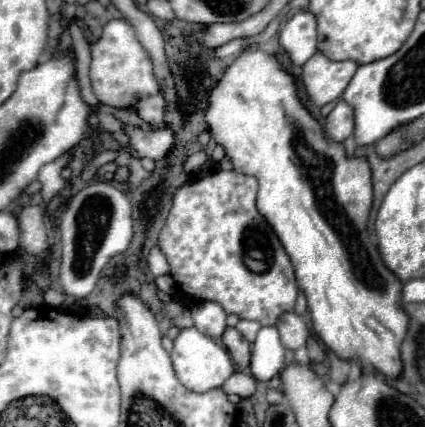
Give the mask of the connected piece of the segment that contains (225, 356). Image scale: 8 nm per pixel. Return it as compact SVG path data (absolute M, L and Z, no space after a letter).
M184 328L178 334L170 356L172 356L172 364L174 364L174 372L176 372L178 380L192 392L208 392L212 388L220 388L236 370L226 348L222 348L222 344L218 340L198 332L196 328Z

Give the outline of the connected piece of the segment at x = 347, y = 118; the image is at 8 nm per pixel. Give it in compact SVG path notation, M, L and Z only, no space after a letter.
M338 100L334 110L328 114L324 130L332 142L344 142L354 132L354 112L350 112L350 106L344 100Z

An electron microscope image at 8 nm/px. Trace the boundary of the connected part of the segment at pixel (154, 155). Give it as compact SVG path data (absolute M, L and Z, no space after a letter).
M122 124L126 130L128 144L134 150L134 158L162 160L170 148L174 148L174 134L168 130L150 130L132 124Z

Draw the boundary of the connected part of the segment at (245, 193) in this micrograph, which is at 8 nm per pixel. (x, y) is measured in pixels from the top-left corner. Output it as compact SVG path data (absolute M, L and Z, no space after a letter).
M218 170L214 174L206 174L206 176L200 176L200 178L194 178L194 180L186 180L178 192L174 194L174 200L172 200L172 208L168 212L168 218L164 222L164 228L160 232L160 238L158 238L158 248L164 252L168 264L170 264L170 276L174 278L176 286L186 292L188 296L192 296L194 300L212 300L216 304L220 304L224 308L226 314L238 314L240 318L246 318L246 320L258 320L262 326L274 326L278 316L282 312L292 312L294 310L294 302L296 302L296 292L298 292L298 284L294 280L294 268L292 268L292 262L282 246L282 242L278 240L276 232L272 230L272 226L266 222L266 218L256 210L256 192L258 192L258 182L254 176L246 176L246 174L240 174L236 170Z

